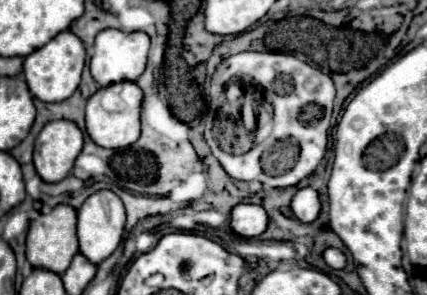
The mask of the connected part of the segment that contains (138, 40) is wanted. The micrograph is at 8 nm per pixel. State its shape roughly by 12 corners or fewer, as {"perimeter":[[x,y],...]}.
{"perimeter":[[104,29],[90,71],[98,87],[136,81],[150,37]]}

